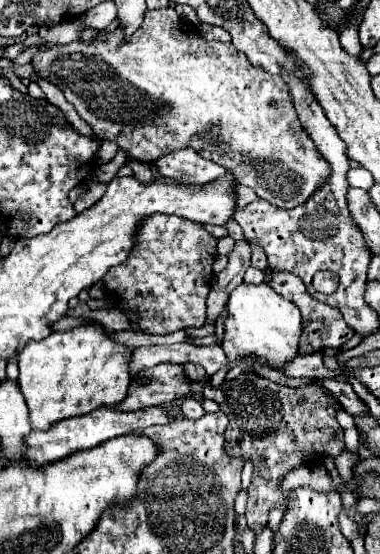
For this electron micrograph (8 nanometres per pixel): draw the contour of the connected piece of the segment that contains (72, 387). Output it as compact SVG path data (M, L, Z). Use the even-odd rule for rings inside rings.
M98 326L52 332L40 342L28 342L18 354L18 386L30 410L30 426L50 430L60 420L120 404L130 386L128 350L112 342Z

